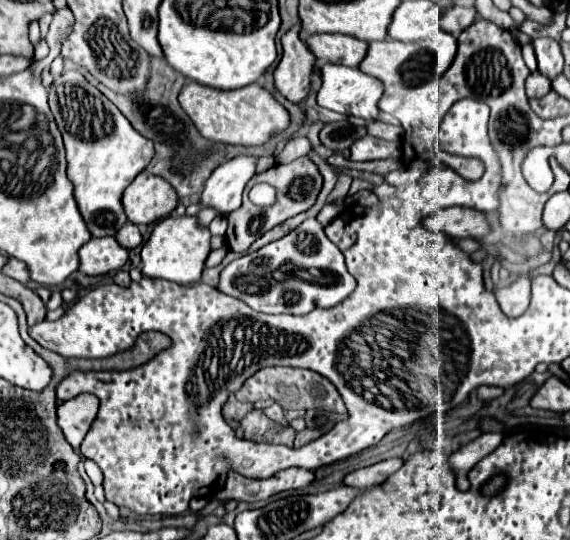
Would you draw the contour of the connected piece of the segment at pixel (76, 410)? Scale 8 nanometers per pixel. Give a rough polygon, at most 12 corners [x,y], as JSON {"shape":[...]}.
{"shape":[[83,393],[57,407],[67,443],[79,449],[99,399]]}

